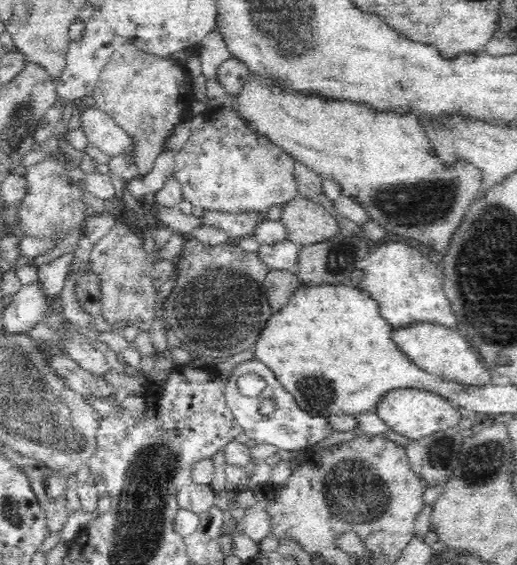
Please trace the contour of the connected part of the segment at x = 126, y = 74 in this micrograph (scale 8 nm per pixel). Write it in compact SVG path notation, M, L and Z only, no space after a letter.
M114 34L111 44L114 45L113 56L103 67L91 92L91 107L108 114L115 123L135 135L139 144L135 162L138 177L143 178L153 170L174 127L181 122L181 108L191 92L191 78L179 63L139 52L126 36Z

